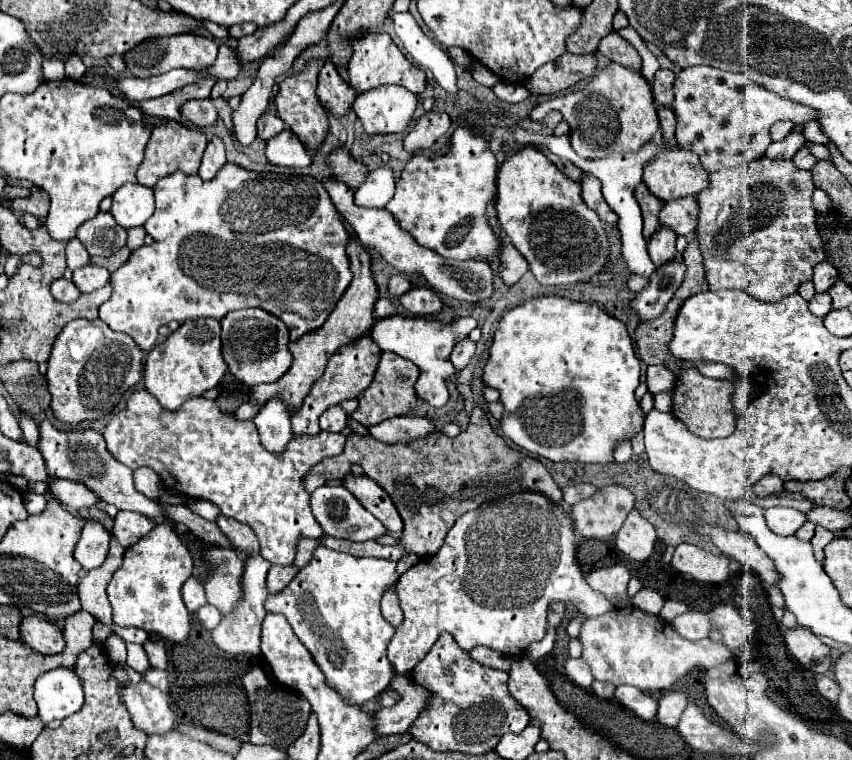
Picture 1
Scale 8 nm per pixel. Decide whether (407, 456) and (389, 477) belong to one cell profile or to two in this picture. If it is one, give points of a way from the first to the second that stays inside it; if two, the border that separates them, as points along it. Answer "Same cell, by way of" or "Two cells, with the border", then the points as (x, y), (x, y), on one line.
Same cell, by way of (391, 461)

